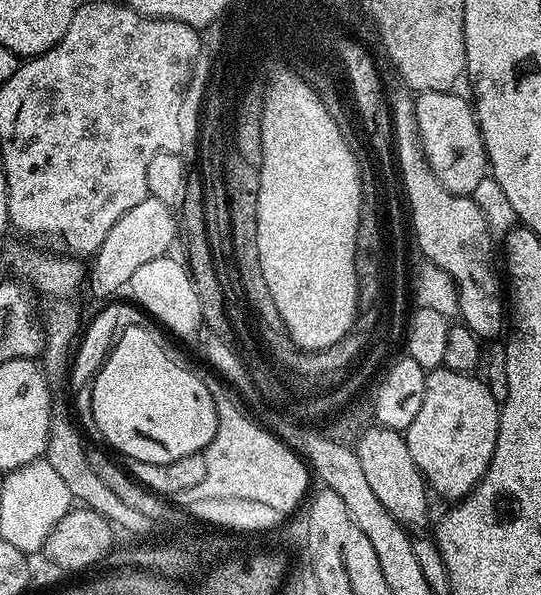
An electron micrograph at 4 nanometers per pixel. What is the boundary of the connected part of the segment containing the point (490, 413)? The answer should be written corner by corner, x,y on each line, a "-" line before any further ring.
445,365
431,370
426,377
420,413
416,413
416,421
412,421
412,425
408,425
404,432
412,461
418,466
427,488
434,495
436,493
442,499
450,499
449,501
464,499
474,490
474,486
484,477
492,461
492,453
498,440
499,400
494,400
489,385
481,383
476,376
474,373
450,371

